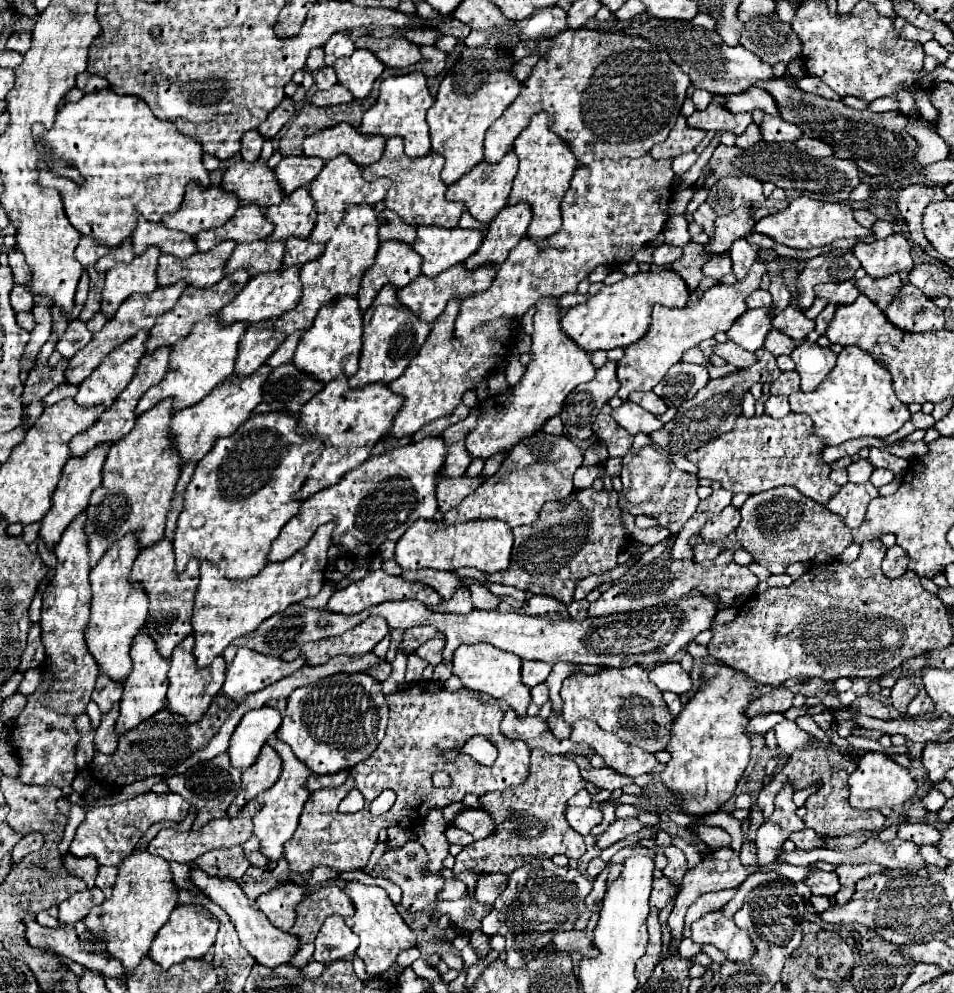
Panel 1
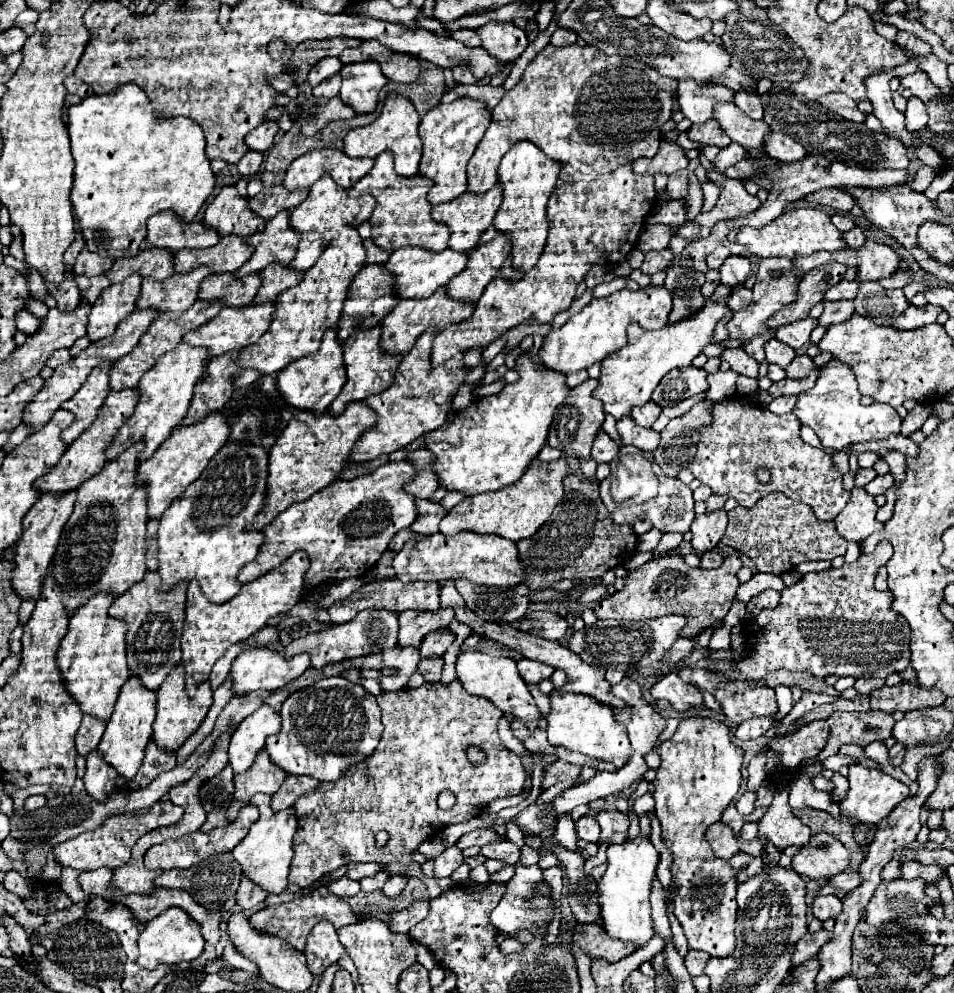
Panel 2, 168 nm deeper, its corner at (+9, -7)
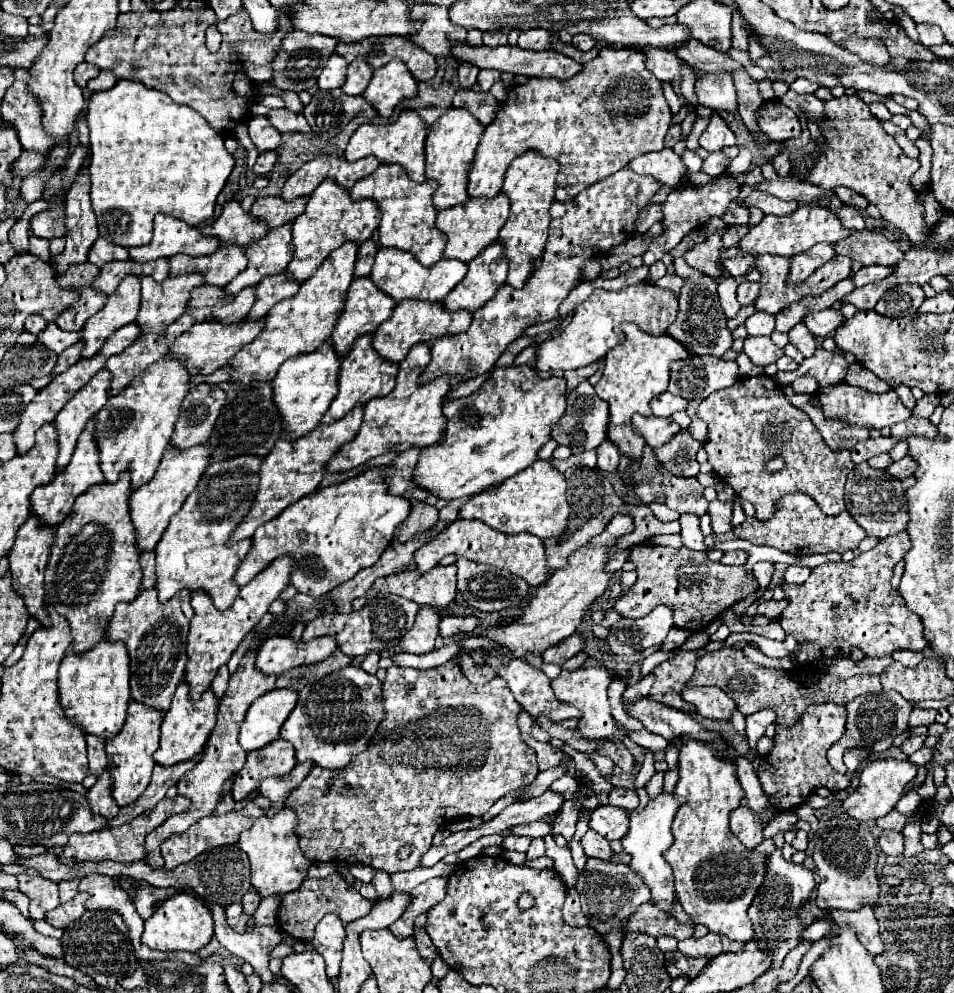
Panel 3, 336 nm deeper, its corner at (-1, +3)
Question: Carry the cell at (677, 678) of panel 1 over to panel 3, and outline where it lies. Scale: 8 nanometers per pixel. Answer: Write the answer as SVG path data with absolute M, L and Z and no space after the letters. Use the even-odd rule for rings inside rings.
M684 686L682 698L696 706L696 712L712 720L730 720L736 704L716 686Z

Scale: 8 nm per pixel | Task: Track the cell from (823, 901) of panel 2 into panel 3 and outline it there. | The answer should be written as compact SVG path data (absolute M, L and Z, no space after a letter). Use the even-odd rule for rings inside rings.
M862 906L856 912L854 910L828 910L828 914L834 918L838 926L852 928L872 956L878 956L884 952L884 944L878 934L878 922L874 918L872 906Z

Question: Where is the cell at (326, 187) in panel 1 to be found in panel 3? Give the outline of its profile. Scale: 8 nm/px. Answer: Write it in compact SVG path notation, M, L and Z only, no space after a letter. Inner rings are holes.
M326 178L310 196L304 214L294 220L292 228L292 244L294 244L294 258L288 264L288 272L294 280L302 282L308 280L322 260L342 242L356 240L358 244L372 236L372 232L380 224L380 208L372 200L352 200L348 188L340 186L336 180Z

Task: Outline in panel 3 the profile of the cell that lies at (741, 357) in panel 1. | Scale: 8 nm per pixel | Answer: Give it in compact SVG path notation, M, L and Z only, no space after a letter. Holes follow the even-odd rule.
M748 336L744 340L744 354L760 368L776 362L780 356L784 356L784 350L778 348L770 336Z

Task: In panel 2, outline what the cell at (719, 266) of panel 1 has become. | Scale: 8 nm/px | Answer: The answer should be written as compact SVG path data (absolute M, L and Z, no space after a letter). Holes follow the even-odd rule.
M718 246L718 248L706 258L708 268L710 268L710 270L718 270L718 268L722 266L722 262L724 262L728 256L730 256L730 250L728 250L726 246Z

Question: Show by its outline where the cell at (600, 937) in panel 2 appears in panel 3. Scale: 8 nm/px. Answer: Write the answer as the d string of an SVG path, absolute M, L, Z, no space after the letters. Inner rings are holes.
M650 902L640 904L636 912L622 922L622 934L630 932L644 932L652 938L660 936L674 936L676 940L686 940L692 936L692 928L688 924L680 924L672 914L658 910Z

